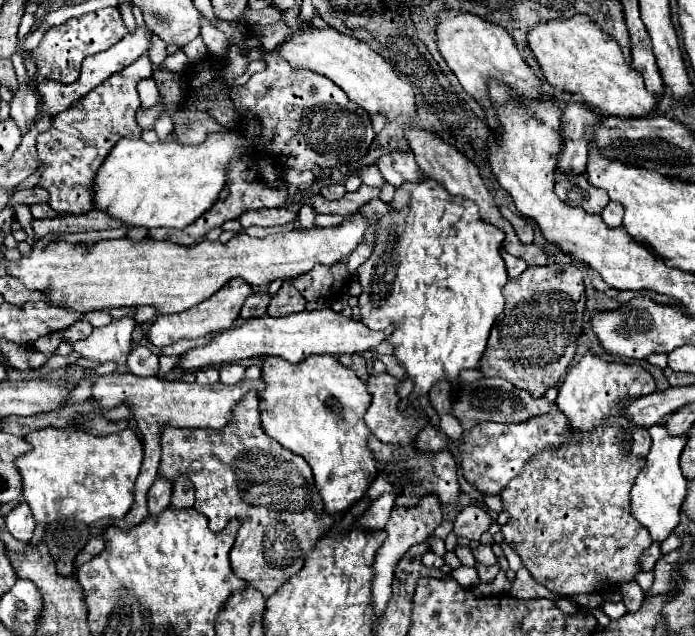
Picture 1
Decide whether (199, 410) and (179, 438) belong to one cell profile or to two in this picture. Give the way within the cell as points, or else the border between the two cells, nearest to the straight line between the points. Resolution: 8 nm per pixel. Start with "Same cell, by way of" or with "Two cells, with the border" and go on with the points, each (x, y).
Two cells, with the border (158, 474), (162, 455), (161, 435), (164, 426), (181, 429), (209, 428), (221, 430), (229, 424), (233, 407), (249, 391), (256, 390), (258, 394)

